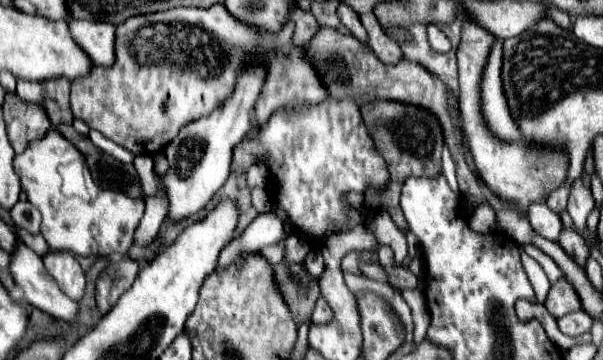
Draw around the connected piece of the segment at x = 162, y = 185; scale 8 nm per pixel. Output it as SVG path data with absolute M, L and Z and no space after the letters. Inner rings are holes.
M252 65L252 69L244 69L244 77L240 77L240 85L236 85L236 93L232 95L232 99L228 99L220 109L216 109L208 117L184 125L178 137L166 145L168 171L164 175L158 175L154 167L148 165L146 155L134 157L134 167L142 187L142 199L150 199L164 193L168 199L166 221L176 223L190 215L196 215L214 197L214 193L226 183L230 175L232 149L236 141L242 141L242 137L254 129L250 121L250 113L260 93L262 81L264 81L264 69L260 69L260 65Z

